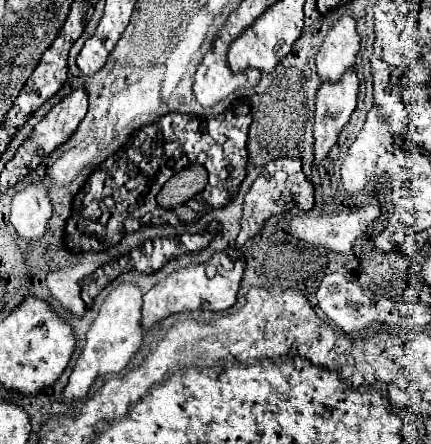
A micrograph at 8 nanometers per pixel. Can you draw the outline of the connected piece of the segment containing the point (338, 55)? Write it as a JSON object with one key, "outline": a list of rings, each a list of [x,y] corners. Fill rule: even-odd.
{"outline":[[[342,16],[328,32],[322,48],[316,54],[320,82],[340,82],[342,76],[354,68],[358,50],[360,36],[356,32],[356,22],[350,16]]]}

